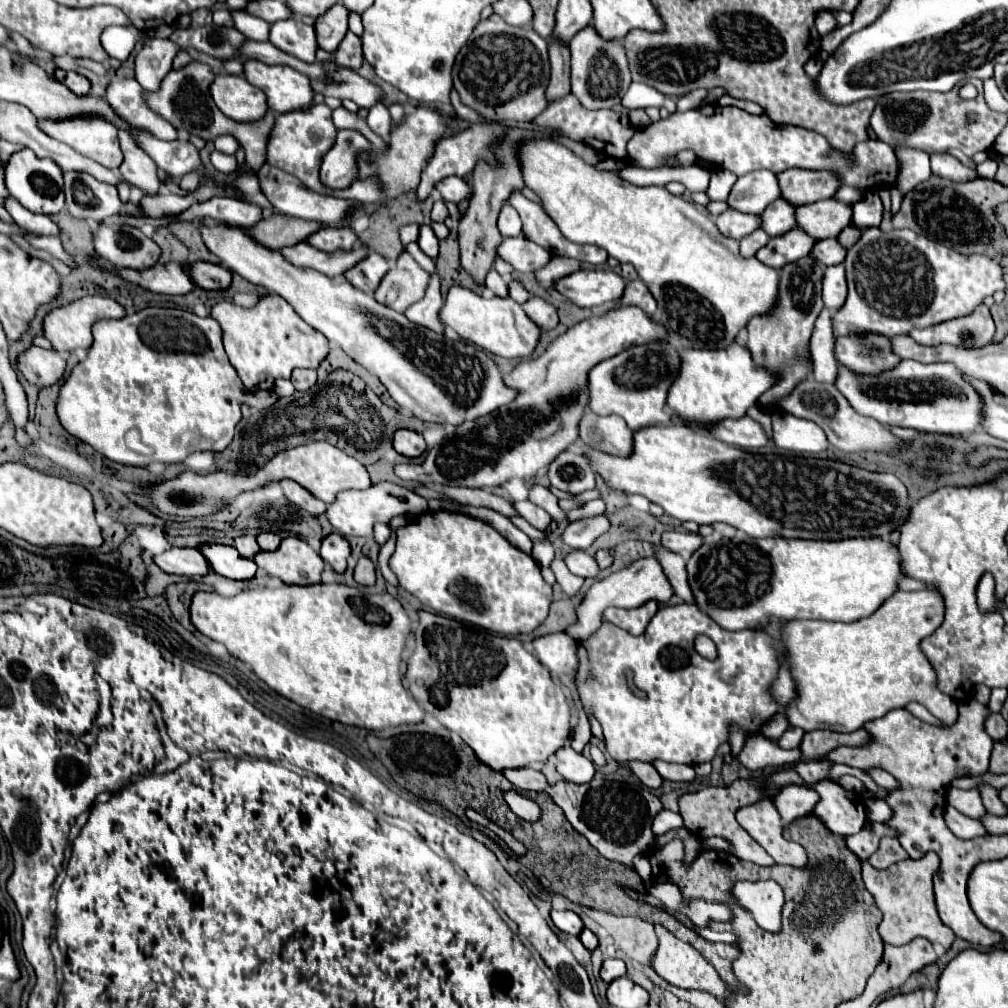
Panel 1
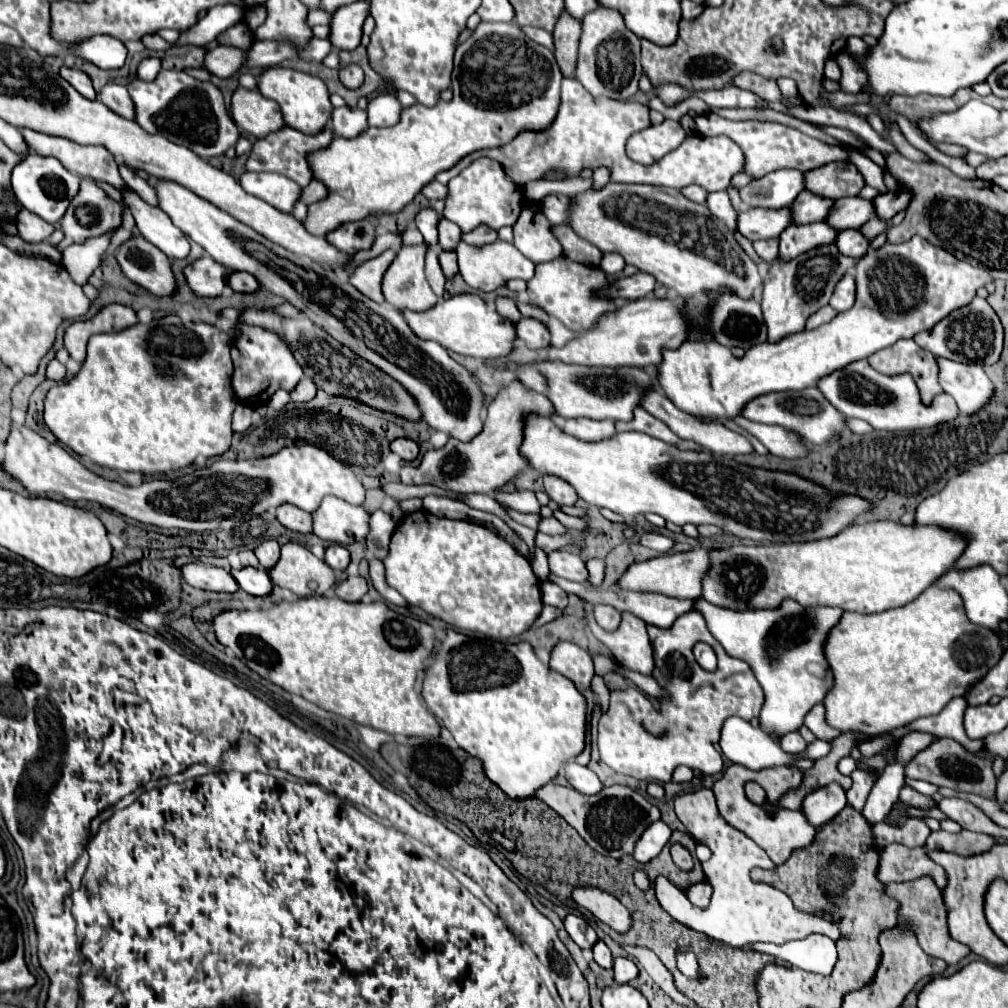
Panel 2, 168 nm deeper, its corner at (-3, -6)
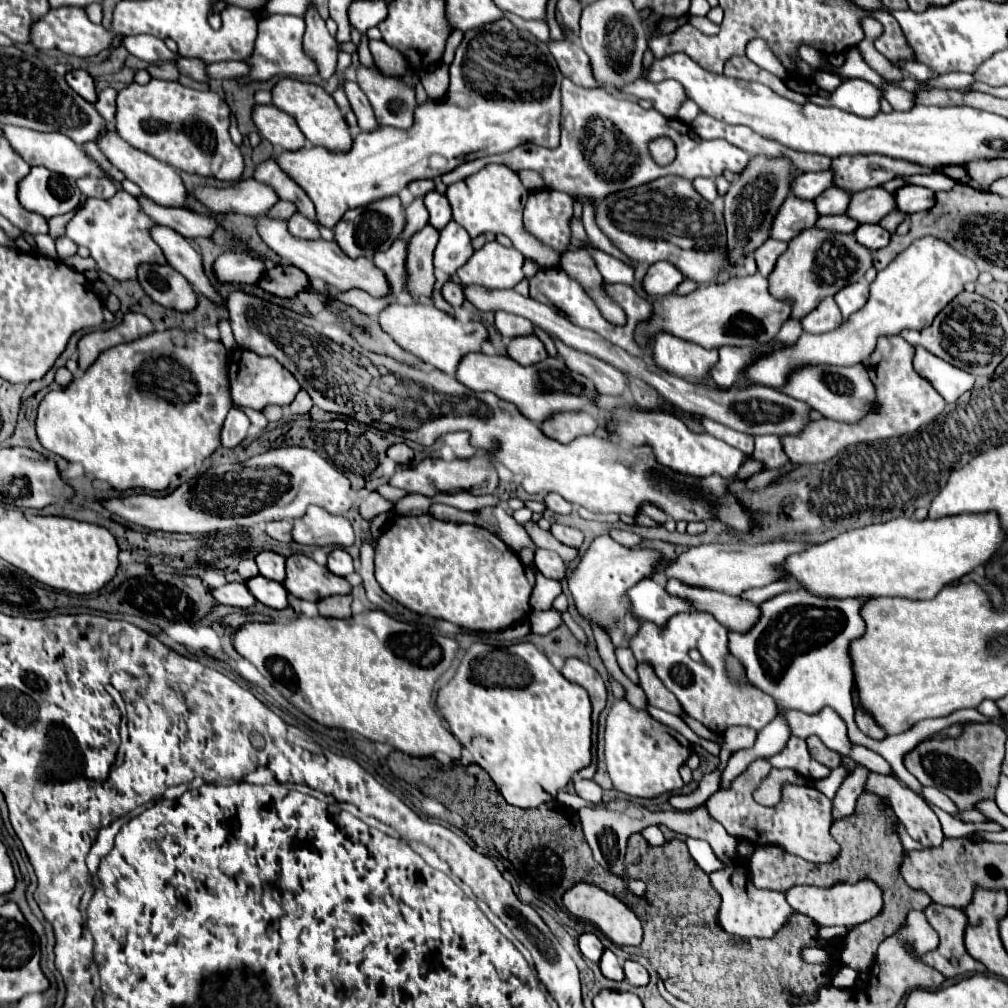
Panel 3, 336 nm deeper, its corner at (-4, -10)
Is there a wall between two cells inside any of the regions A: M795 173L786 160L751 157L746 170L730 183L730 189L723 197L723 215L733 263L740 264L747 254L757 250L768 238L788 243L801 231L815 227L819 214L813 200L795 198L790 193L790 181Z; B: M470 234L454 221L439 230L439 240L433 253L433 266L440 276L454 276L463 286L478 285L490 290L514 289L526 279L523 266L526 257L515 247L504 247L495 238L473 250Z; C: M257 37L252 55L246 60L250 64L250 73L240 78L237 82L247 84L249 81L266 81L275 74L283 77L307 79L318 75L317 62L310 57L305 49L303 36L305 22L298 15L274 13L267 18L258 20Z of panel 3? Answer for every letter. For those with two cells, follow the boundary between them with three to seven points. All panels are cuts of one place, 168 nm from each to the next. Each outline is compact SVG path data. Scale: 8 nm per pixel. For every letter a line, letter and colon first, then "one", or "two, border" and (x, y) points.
A: two, border (790, 195), (777, 207), (770, 220), (767, 231), (768, 237)
B: two, border (474, 250), (455, 272), (455, 276)
C: one

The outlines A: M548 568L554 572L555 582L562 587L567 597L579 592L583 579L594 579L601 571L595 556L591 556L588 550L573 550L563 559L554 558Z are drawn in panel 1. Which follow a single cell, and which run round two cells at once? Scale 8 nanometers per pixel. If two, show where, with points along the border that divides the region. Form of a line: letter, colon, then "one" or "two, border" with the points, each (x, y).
A: two, border (564, 559), (565, 566), (571, 572), (583, 578)

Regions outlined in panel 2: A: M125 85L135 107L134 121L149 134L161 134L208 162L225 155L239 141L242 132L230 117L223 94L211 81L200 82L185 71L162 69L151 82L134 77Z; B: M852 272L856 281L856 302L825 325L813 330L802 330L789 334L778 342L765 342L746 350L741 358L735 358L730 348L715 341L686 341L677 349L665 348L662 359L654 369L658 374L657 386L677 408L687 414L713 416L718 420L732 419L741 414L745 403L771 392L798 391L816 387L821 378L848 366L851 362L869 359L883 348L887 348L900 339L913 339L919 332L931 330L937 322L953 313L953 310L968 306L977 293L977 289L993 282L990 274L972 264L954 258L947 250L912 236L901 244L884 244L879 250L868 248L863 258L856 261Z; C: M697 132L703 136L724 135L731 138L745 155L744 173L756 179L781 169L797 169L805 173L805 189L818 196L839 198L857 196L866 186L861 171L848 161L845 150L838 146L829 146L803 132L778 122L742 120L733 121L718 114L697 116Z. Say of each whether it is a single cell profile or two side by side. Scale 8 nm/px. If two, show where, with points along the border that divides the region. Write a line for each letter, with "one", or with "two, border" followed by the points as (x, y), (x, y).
A: one
B: one
C: two, border (847, 161), (830, 161), (824, 165), (814, 167), (805, 173)

